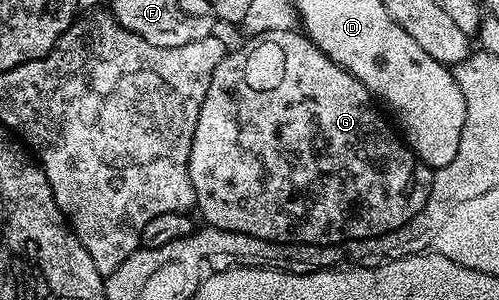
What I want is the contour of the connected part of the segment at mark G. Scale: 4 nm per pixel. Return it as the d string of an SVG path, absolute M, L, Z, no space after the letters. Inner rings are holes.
M293 29L272 31L246 42L247 45L240 46L235 53L234 50L227 52L216 71L212 71L212 83L208 83L208 95L204 95L200 119L196 119L196 135L192 139L188 175L192 179L197 212L202 212L202 217L206 220L203 222L212 229L236 231L252 235L256 239L285 245L339 247L352 241L364 241L382 233L396 231L398 227L408 223L424 207L429 197L430 184L434 182L434 173L429 165L416 163L416 158L405 140L395 132L389 120L386 122L382 118L383 110L376 104L374 94L364 87L364 83L360 83L360 79L356 79L351 73L344 71L344 67L328 59L328 55L324 55L324 51L320 51L320 47L316 47L316 43L312 43L305 32Z

